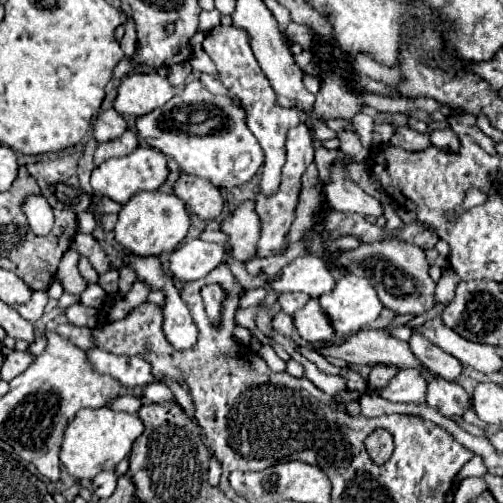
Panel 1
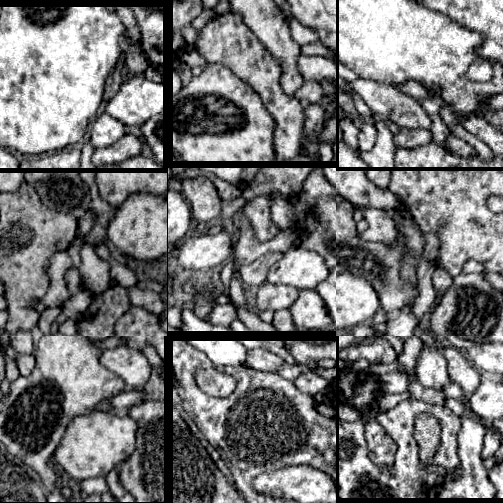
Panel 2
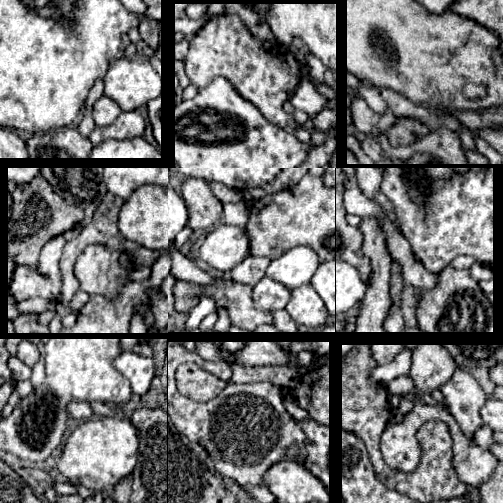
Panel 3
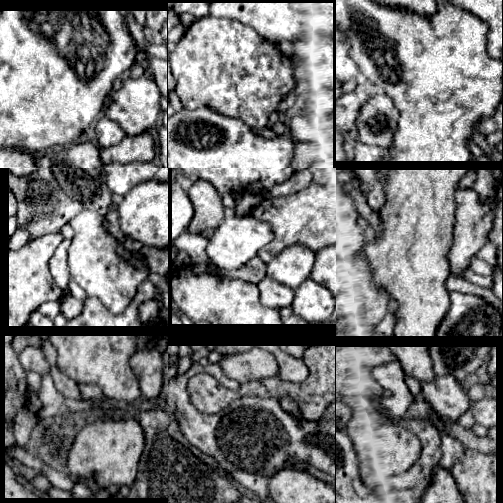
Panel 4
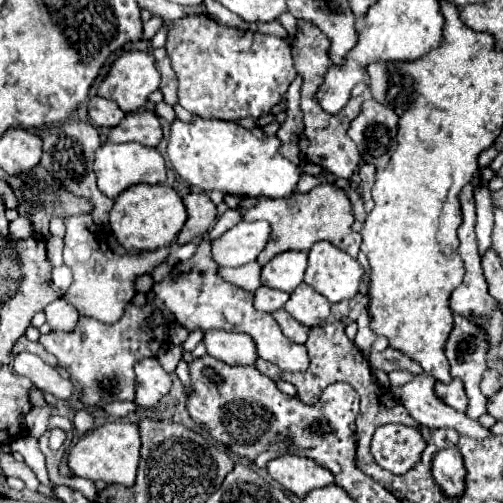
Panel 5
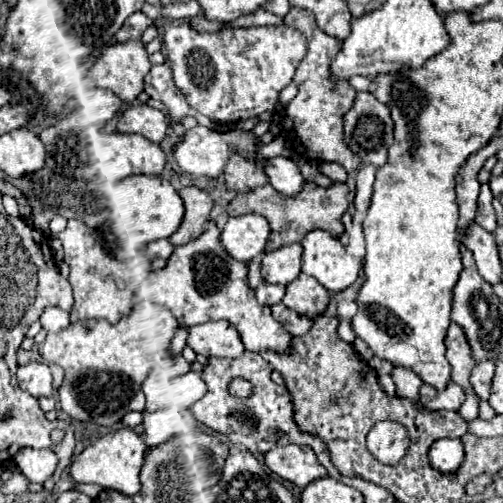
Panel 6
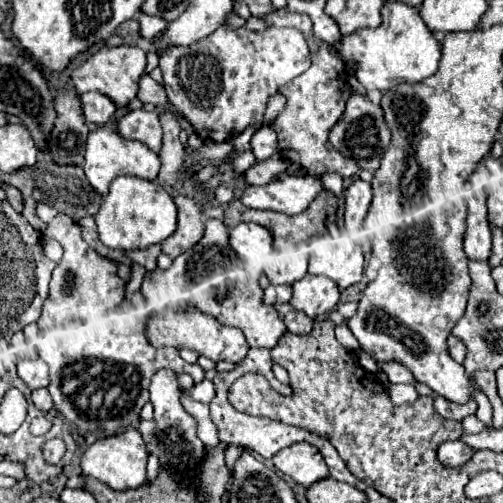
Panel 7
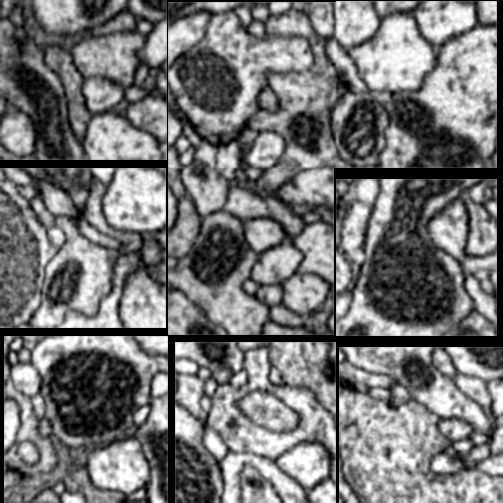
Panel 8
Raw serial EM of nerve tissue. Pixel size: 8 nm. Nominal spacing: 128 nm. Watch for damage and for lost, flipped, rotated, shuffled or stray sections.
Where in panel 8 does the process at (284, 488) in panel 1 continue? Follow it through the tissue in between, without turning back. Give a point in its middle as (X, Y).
(308, 465)

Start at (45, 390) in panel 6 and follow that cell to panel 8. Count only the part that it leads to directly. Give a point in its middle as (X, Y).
(27, 379)

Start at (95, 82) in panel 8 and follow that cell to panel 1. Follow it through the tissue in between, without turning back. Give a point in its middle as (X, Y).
(110, 125)

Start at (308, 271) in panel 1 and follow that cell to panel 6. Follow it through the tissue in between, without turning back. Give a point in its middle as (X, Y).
(284, 266)

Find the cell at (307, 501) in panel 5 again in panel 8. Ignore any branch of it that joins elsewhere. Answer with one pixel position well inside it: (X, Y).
(328, 498)

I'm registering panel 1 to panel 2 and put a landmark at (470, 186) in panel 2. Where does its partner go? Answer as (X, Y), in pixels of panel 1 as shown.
(471, 183)

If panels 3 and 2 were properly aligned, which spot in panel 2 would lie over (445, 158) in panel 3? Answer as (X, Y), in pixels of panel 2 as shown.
(437, 161)

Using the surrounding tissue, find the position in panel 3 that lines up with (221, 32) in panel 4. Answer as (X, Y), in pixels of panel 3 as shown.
(230, 26)

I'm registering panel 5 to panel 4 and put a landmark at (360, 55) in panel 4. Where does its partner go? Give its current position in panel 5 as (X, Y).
(362, 68)

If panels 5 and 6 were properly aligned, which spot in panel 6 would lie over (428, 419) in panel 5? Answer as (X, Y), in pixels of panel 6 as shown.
(426, 414)

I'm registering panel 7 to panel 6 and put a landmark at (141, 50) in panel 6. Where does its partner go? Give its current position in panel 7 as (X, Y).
(137, 57)

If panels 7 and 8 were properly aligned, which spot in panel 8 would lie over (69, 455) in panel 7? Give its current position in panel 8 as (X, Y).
(67, 457)

